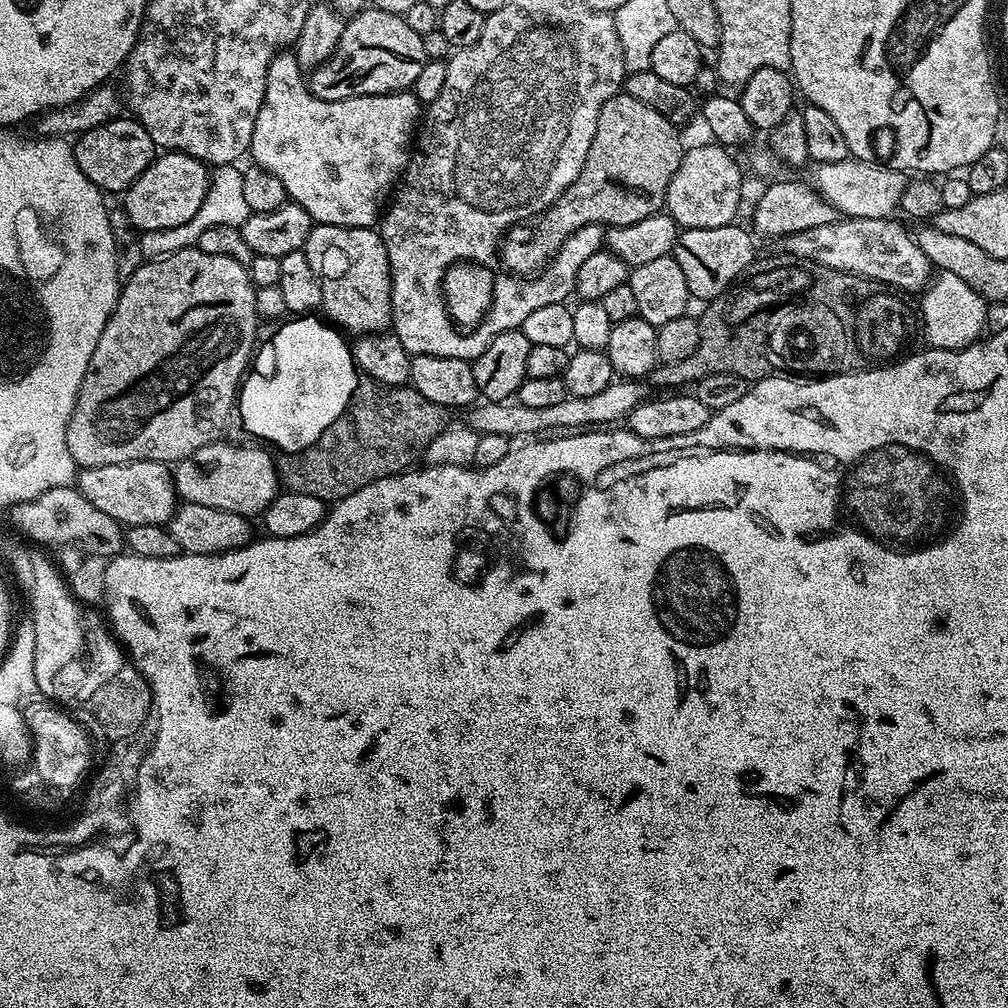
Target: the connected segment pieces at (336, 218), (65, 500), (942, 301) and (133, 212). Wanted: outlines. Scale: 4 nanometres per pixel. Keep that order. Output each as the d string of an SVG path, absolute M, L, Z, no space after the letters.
M281 50L266 74L262 110L258 110L258 122L254 122L250 160L255 167L274 174L274 178L282 182L289 201L302 206L316 224L371 228L381 219L382 209L402 168L407 167L421 120L422 105L411 90L391 92L388 96L359 96L326 102L308 89L295 51Z
M55 488L46 490L33 500L16 504L10 510L12 524L23 539L48 550L59 550L65 546L79 546L85 553L93 556L111 558L125 551L125 529L110 514L102 514L94 502L86 502L79 488Z
M949 272L939 273L923 291L920 320L922 330L926 332L927 343L933 348L956 351L975 344L987 327L987 301L972 287L966 285L962 278Z
M165 151L123 193L124 212L137 233L170 230L188 223L206 198L210 181L209 165L181 152Z

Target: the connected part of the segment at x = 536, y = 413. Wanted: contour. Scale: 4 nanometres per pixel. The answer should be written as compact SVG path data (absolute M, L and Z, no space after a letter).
M620 378L614 380L612 384L602 390L601 393L592 394L587 398L568 397L562 402L558 402L555 406L548 406L545 409L535 409L534 407L526 407L519 404L519 402L501 402L501 401L485 401L471 407L468 411L468 420L466 420L467 427L472 428L475 432L481 435L486 433L502 434L509 438L515 438L515 436L524 436L520 438L530 438L545 432L550 428L560 428L556 430L580 430L583 428L592 428L595 426L608 426L610 422L614 422L618 419L620 421L625 419L629 413L633 412L644 400L651 397L652 392L651 385L644 380L636 378Z

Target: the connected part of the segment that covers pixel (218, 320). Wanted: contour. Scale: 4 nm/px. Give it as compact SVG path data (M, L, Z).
M188 247L163 256L160 259L149 259L132 277L123 281L120 296L116 299L114 310L106 322L106 330L102 330L102 338L98 338L98 346L94 346L94 354L90 358L88 373L84 376L82 386L78 390L78 398L74 402L72 417L66 430L66 450L70 450L70 458L74 458L77 469L94 466L114 466L130 462L158 462L175 465L187 460L202 446L219 441L218 429L224 423L224 416L232 399L232 390L236 385L236 377L244 367L248 355L248 345L255 342L258 335L258 317L256 315L256 285L248 277L245 265L234 258L222 254L206 254L198 247Z

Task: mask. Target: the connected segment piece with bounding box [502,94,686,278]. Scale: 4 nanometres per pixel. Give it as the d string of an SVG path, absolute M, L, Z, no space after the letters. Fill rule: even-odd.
M627 94L611 96L598 114L594 142L590 142L584 169L578 174L576 181L545 212L535 217L534 223L514 224L504 233L502 260L504 256L504 264L509 268L505 269L516 278L531 277L537 271L536 248L540 252L554 254L562 246L562 242L566 242L566 238L570 238L570 234L574 234L582 226L630 226L661 211L665 207L664 199L668 193L670 178L678 170L686 151L686 144L680 141L680 132L681 129L677 125L662 118L658 110L650 110L650 106L638 102L638 98L630 98Z

